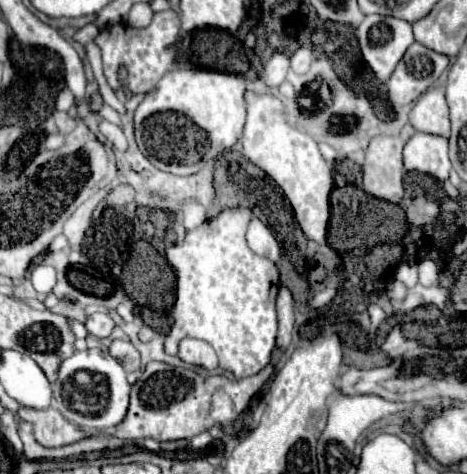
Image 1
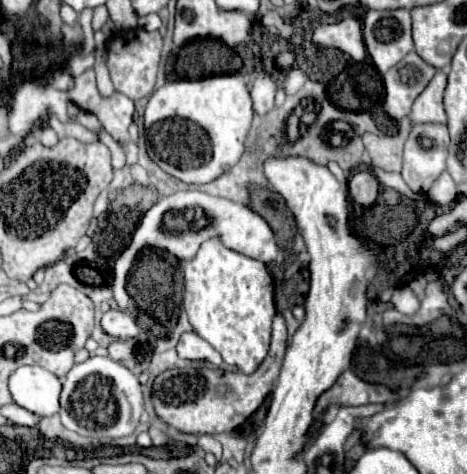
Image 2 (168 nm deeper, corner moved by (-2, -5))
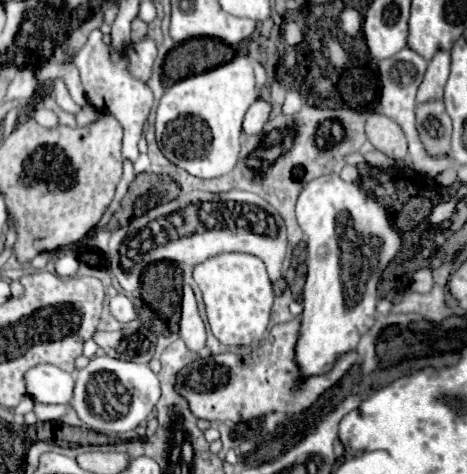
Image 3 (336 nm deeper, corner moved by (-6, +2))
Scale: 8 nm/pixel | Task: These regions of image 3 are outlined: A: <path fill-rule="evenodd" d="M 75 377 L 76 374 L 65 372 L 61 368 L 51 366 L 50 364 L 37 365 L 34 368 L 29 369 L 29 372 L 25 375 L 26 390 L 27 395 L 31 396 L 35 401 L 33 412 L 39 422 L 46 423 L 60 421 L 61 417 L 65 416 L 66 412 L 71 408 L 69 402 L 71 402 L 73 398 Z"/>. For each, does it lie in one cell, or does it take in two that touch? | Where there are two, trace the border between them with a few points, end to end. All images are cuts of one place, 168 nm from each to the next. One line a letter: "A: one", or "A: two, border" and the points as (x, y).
A: two, border (35, 403), (52, 404), (68, 405)

